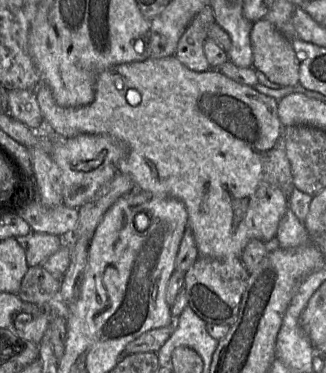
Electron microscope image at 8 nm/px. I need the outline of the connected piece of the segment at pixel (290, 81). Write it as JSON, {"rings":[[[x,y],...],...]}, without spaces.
{"rings":[[[266,18],[253,24],[250,40],[256,71],[283,87],[299,84],[300,62],[291,41]]]}

